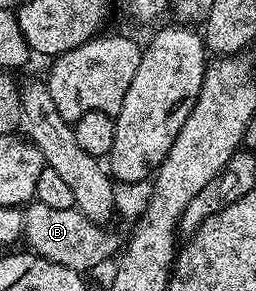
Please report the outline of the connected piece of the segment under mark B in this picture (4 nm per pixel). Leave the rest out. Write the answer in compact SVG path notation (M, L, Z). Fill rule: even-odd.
M34 201L24 211L22 239L30 246L27 248L41 259L79 273L87 273L93 267L100 266L109 255L119 254L120 239L118 243L117 233L106 229L103 224L93 223L76 209L52 209L49 205Z

